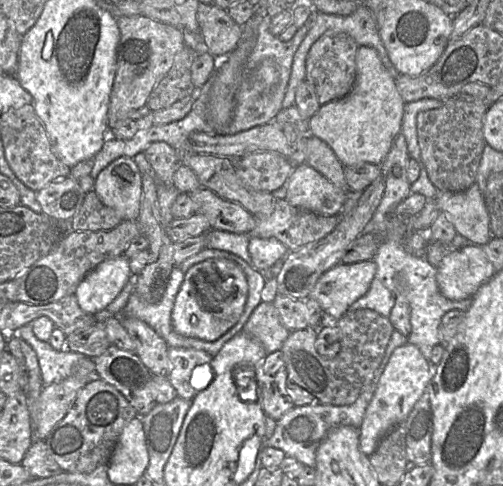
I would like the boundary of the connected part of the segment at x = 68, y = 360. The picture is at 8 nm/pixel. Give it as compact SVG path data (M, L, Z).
M32 323L17 329L17 334L35 351L44 385L60 382L71 376L92 375L99 378L94 360L67 349L55 350L49 342L39 340L32 331Z

